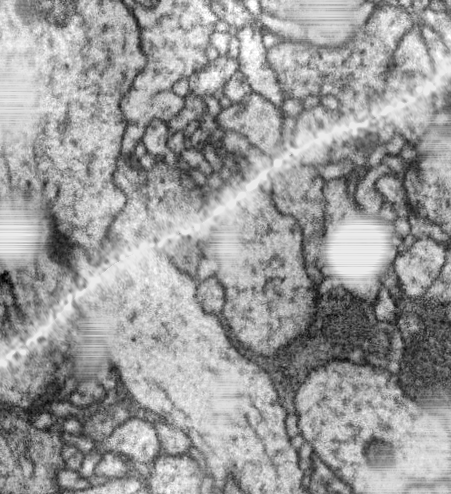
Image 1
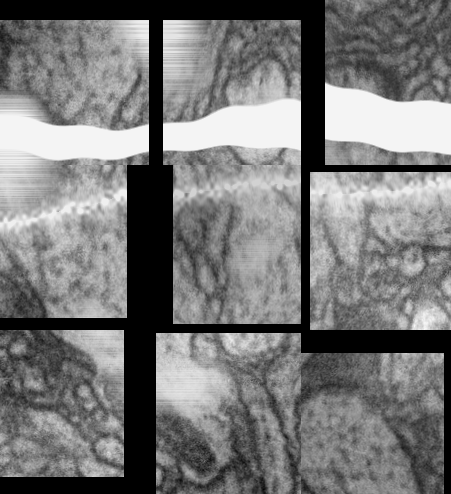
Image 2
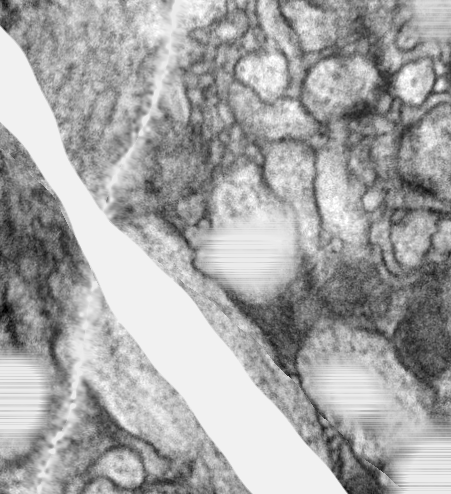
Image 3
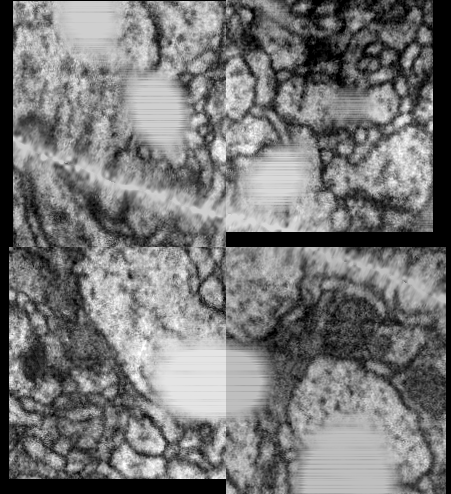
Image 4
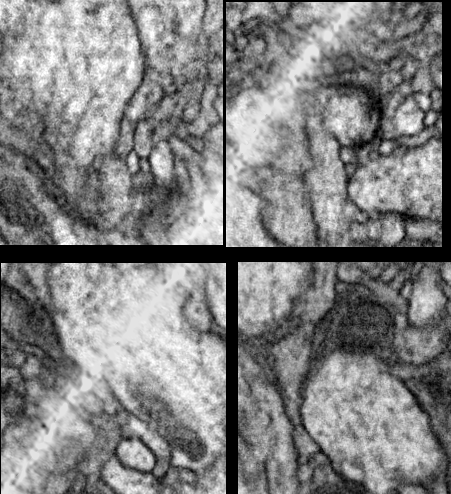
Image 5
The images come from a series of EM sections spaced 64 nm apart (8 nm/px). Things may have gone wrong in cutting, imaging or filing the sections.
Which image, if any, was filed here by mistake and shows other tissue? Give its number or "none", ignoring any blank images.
none

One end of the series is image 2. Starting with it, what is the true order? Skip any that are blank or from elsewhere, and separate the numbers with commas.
2, 5, 4, 3, 1

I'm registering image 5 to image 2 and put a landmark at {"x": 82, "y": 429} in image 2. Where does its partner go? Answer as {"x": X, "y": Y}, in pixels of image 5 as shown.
{"x": 105, "y": 433}

